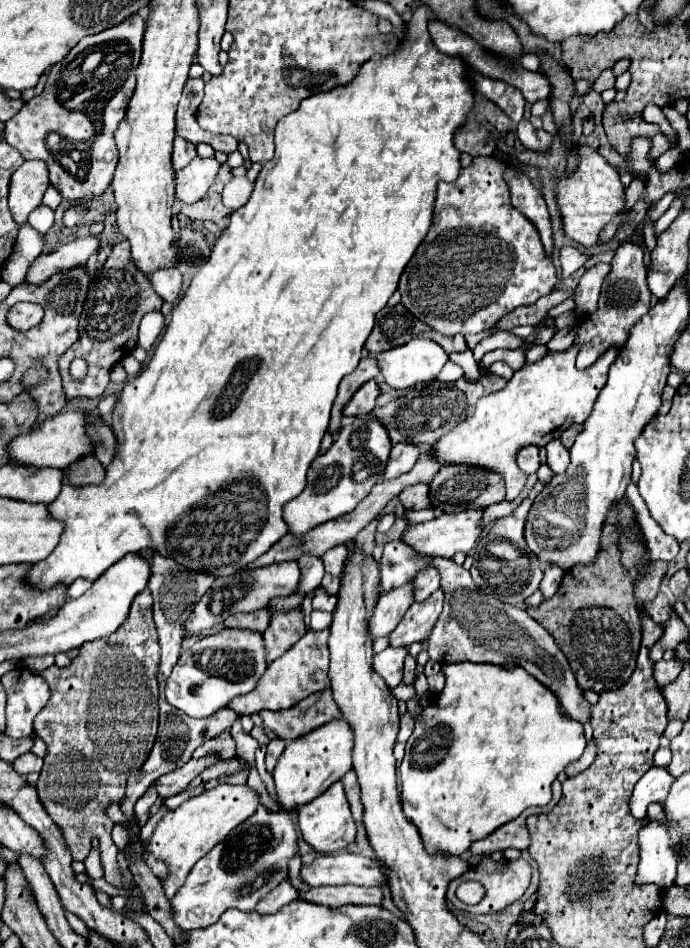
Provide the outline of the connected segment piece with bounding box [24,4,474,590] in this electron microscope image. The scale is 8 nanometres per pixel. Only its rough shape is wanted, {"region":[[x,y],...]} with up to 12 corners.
{"region":[[412,10],[276,124],[24,580],[288,532],[474,92]]}

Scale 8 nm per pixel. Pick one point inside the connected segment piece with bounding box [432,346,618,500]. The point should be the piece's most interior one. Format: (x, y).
(539, 402)

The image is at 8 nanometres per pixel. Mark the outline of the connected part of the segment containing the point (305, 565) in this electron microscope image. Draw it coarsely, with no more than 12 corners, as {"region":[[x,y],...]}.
{"region":[[298,560],[300,582],[294,594],[308,596],[324,578],[322,560]]}

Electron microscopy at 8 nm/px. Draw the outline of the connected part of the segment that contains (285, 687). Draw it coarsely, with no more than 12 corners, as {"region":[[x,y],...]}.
{"region":[[328,630],[306,632],[256,688],[236,714],[292,708],[330,688]]}

